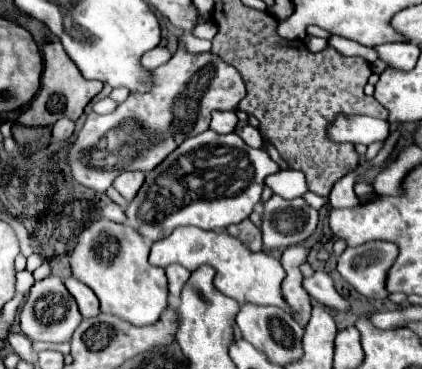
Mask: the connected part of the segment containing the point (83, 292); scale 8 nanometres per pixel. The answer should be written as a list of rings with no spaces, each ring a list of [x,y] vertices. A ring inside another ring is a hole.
[[[66,278],[64,280],[66,288],[70,290],[70,294],[76,298],[78,302],[78,308],[80,308],[80,314],[84,318],[94,318],[100,314],[100,304],[98,304],[98,298],[96,294],[82,282],[78,282],[76,278]]]

